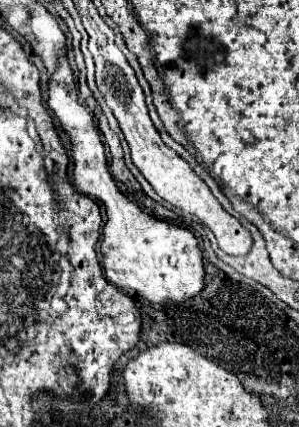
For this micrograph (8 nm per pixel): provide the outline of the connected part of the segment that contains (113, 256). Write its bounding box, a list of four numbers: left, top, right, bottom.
[47,55,205,307]

